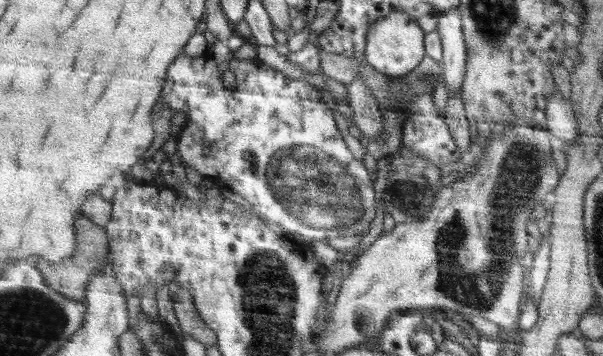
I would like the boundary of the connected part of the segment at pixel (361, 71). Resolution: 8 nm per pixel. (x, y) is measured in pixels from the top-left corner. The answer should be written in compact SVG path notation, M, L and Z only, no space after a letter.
M321 55L319 57L319 67L321 71L331 79L331 81L337 81L337 83L343 83L343 85L349 85L351 81L357 81L361 79L369 93L373 93L377 105L379 105L379 113L383 115L383 125L385 125L385 139L387 139L387 145L379 145L379 143L367 143L367 155L371 155L373 159L381 159L385 157L389 151L397 151L401 147L401 141L403 141L403 125L407 121L407 115L409 115L409 105L421 97L421 95L431 95L437 87L437 77L443 73L443 65L441 61L435 61L431 57L423 57L423 61L405 77L399 77L399 79L393 79L393 77L387 77L383 73L377 73L365 59L347 59L347 57L341 57L341 55Z

